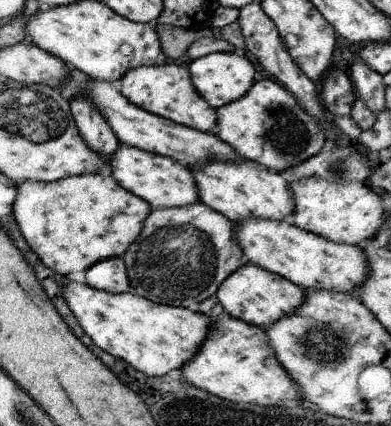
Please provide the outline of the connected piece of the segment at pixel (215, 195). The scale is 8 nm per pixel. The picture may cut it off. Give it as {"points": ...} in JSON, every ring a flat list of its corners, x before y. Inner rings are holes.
{"points":[[253,161,202,162,192,169,199,200,231,221,242,222,247,218,285,221,294,214,290,181,283,174,254,164]]}

